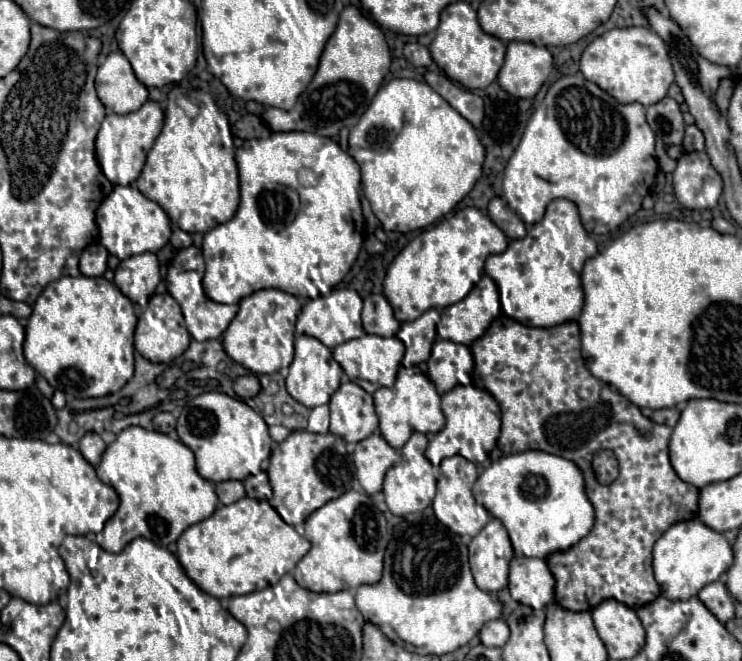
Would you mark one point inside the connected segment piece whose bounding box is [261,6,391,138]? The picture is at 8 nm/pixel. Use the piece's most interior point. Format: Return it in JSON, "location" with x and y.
{"location":[356,58]}

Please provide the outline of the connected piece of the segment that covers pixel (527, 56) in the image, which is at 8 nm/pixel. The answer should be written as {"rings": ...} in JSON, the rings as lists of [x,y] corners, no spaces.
{"rings":[[[509,42],[505,64],[497,76],[499,86],[517,98],[533,98],[553,70],[547,48],[529,42]]]}

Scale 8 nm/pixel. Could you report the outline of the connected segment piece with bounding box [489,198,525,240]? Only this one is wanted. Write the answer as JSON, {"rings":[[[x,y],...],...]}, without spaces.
{"rings":[[[493,198],[489,202],[489,218],[505,232],[507,238],[523,238],[525,236],[525,224],[517,218],[517,214],[505,204],[503,198]]]}

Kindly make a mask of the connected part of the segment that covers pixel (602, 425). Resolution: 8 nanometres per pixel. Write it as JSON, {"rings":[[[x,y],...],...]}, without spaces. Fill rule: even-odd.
{"rings":[[[499,316],[493,320],[485,336],[471,344],[475,370],[473,384],[487,390],[501,408],[503,426],[497,446],[503,448],[505,454],[525,452],[525,450],[541,450],[553,456],[567,458],[579,466],[585,478],[587,498],[595,510],[595,524],[591,532],[581,538],[575,546],[553,552],[545,560],[549,570],[555,576],[555,602],[567,610],[583,612],[595,608],[603,600],[617,600],[633,610],[653,602],[661,588],[653,576],[653,544],[659,536],[675,522],[691,520],[697,516],[697,500],[699,490],[687,482],[683,482],[671,462],[669,462],[669,438],[671,428],[665,424],[655,424],[641,414],[641,410],[631,404],[623,394],[597,380],[585,366],[581,356],[581,338],[579,324],[565,322],[553,328],[533,328],[515,322],[513,318]],[[597,450],[613,450],[619,462],[619,476],[609,486],[603,486],[595,480],[591,470],[591,458]]]}

